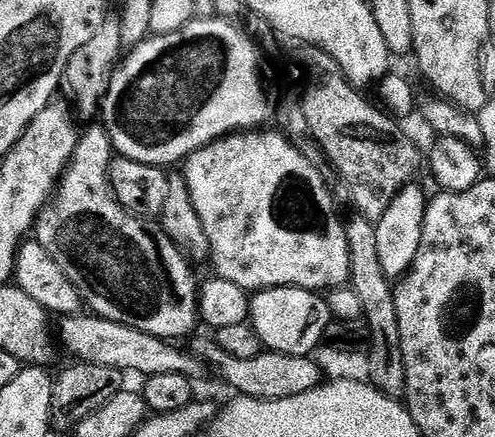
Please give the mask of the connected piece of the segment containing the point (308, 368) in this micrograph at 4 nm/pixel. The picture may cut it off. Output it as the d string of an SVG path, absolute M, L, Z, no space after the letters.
M207 343L199 349L199 353L211 364L211 369L236 394L244 397L256 397L259 401L276 401L289 399L293 395L301 395L310 389L316 389L321 384L321 372L311 362L307 355L298 357L288 353L272 353L264 351L253 359L237 359L233 355L221 351L213 343Z

